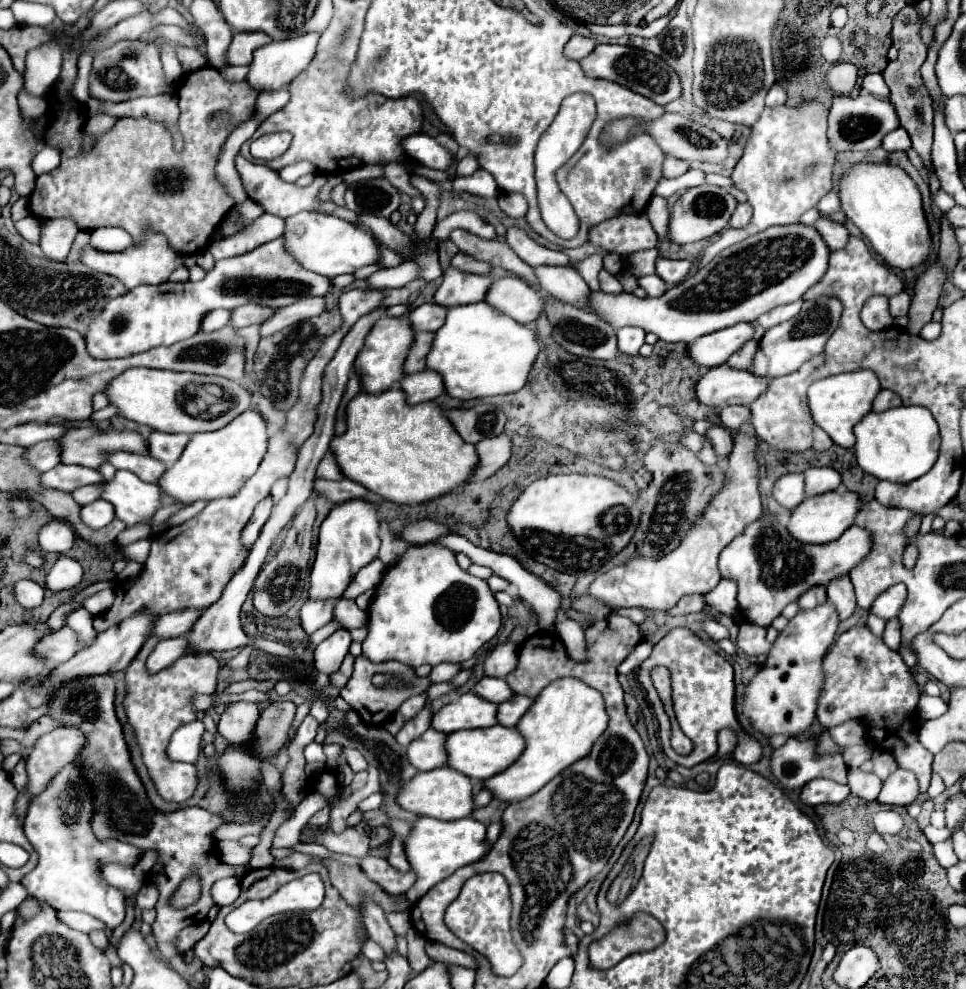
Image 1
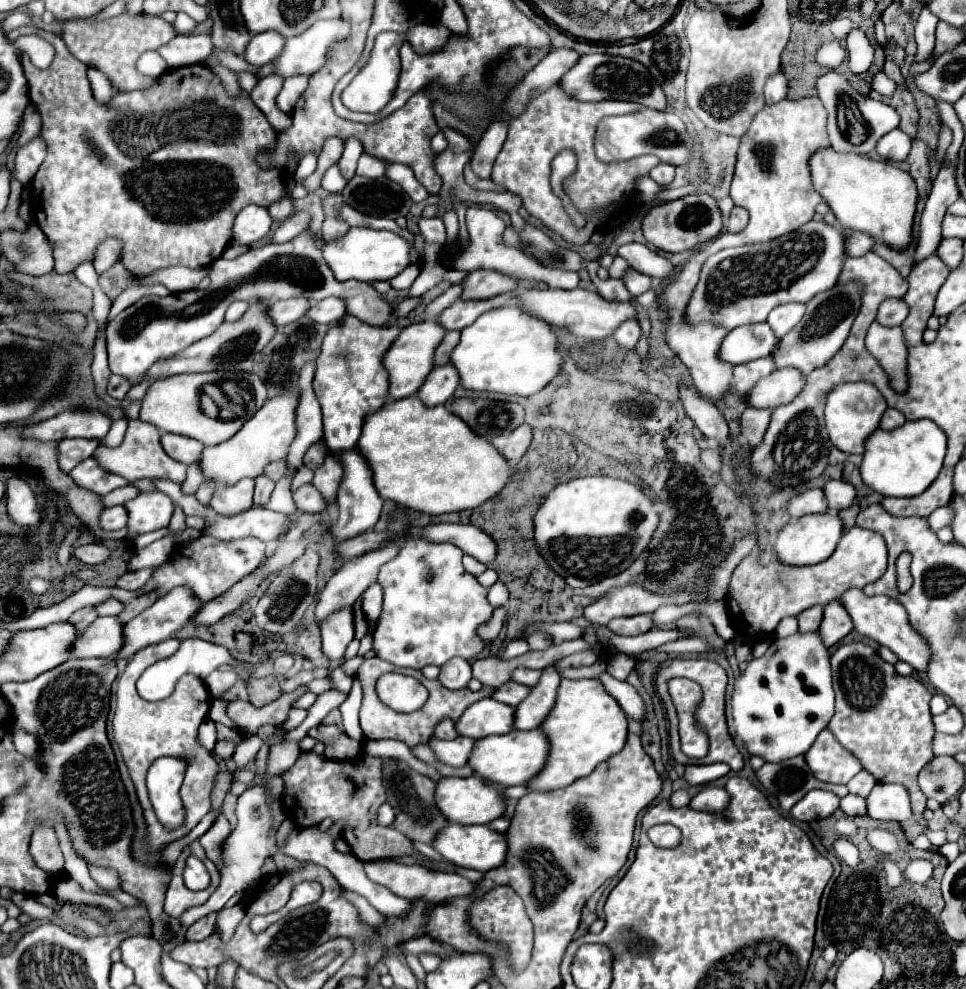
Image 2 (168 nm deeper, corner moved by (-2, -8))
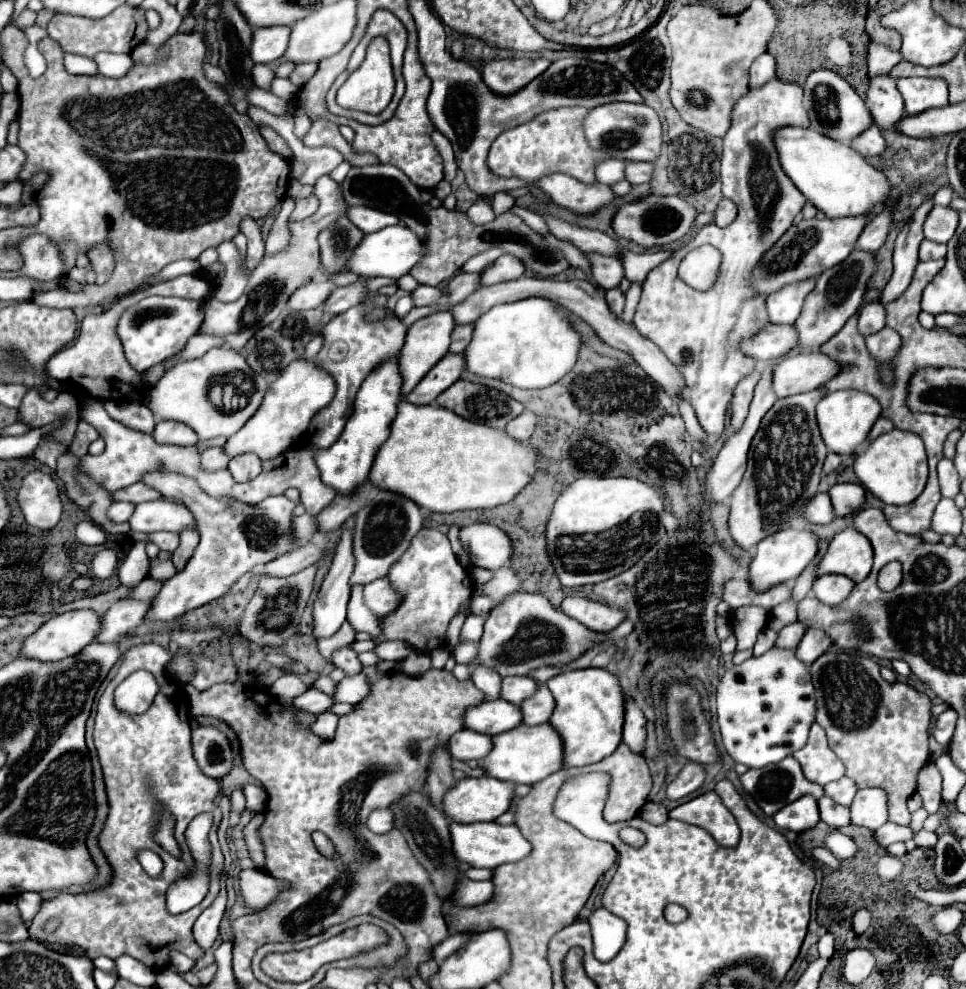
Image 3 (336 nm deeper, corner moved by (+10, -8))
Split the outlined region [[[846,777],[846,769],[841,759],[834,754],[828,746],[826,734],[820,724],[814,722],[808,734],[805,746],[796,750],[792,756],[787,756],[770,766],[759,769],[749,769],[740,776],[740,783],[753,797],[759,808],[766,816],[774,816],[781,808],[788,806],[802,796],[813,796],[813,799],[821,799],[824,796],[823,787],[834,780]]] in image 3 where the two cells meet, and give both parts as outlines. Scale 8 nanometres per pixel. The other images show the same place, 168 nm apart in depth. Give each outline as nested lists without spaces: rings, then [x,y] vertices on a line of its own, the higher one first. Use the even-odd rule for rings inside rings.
[[[817,722],[811,725],[805,746],[792,755],[799,761],[805,778],[822,787],[846,777],[845,766],[829,748],[826,734]]]
[[[793,755],[765,768],[749,769],[740,776],[740,780],[744,792],[749,793],[762,812],[770,817],[795,800],[800,800],[802,796],[813,796],[813,799],[821,799],[824,796],[823,787],[805,778],[799,761]]]

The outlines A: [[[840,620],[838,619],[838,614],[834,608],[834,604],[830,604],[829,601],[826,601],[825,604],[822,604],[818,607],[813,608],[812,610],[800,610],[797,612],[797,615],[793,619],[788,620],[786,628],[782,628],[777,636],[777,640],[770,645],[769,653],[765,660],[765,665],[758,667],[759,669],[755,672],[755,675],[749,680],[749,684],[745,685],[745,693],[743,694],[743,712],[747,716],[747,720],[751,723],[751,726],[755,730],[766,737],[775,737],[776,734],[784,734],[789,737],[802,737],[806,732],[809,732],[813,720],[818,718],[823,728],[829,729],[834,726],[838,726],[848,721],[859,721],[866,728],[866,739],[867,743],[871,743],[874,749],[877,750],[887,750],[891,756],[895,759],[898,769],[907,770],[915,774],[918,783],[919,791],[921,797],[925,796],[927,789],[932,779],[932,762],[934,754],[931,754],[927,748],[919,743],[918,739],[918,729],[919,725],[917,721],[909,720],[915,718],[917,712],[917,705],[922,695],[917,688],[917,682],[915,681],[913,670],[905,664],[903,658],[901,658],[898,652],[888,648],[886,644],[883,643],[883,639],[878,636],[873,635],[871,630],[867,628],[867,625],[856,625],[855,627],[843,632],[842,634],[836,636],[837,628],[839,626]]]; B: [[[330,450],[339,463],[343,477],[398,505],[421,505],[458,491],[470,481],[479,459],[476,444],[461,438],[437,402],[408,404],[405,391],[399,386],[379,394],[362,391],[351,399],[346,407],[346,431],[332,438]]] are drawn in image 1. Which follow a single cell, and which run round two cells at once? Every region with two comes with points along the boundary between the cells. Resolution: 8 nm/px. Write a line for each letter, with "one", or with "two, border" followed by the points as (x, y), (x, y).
A: two, border (836, 636), (822, 660), (823, 683), (816, 709), (817, 717)
B: one

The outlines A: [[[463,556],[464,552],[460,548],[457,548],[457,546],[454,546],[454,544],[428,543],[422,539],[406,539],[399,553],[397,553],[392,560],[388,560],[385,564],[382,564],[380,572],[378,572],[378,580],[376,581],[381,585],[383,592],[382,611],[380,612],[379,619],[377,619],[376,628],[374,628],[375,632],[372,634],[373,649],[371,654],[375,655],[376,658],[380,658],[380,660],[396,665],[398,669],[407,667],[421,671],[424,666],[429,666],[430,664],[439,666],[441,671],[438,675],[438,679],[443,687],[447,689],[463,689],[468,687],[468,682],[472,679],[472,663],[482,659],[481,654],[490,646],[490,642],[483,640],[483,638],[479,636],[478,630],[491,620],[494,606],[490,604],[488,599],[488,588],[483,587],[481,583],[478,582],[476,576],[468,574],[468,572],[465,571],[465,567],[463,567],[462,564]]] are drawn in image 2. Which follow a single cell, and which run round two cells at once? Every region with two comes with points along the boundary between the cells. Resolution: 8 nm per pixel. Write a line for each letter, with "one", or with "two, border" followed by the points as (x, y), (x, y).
A: two, border (471, 663), (462, 657), (454, 656), (450, 657), (440, 667)

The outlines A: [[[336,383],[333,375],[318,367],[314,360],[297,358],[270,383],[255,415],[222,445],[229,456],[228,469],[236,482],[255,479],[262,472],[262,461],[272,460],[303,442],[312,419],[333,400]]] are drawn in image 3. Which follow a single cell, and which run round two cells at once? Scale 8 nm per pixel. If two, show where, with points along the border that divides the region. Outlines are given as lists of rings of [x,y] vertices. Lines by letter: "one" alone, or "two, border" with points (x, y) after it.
A: two, border (230, 459), (234, 455), (251, 451), (261, 461)

